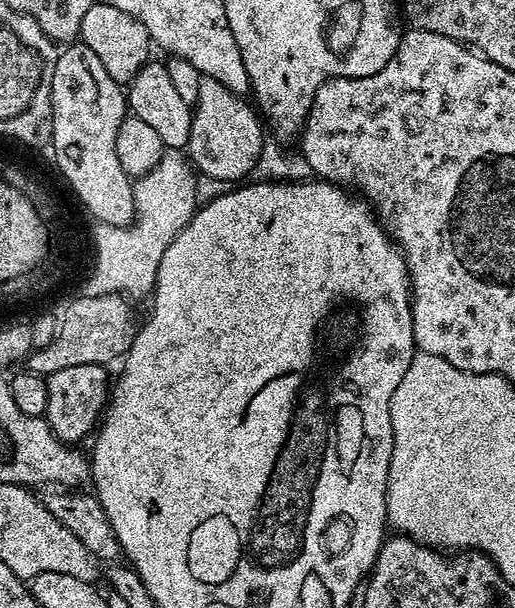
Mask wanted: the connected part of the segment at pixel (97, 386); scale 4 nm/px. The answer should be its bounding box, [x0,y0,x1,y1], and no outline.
[43,365,110,444]

